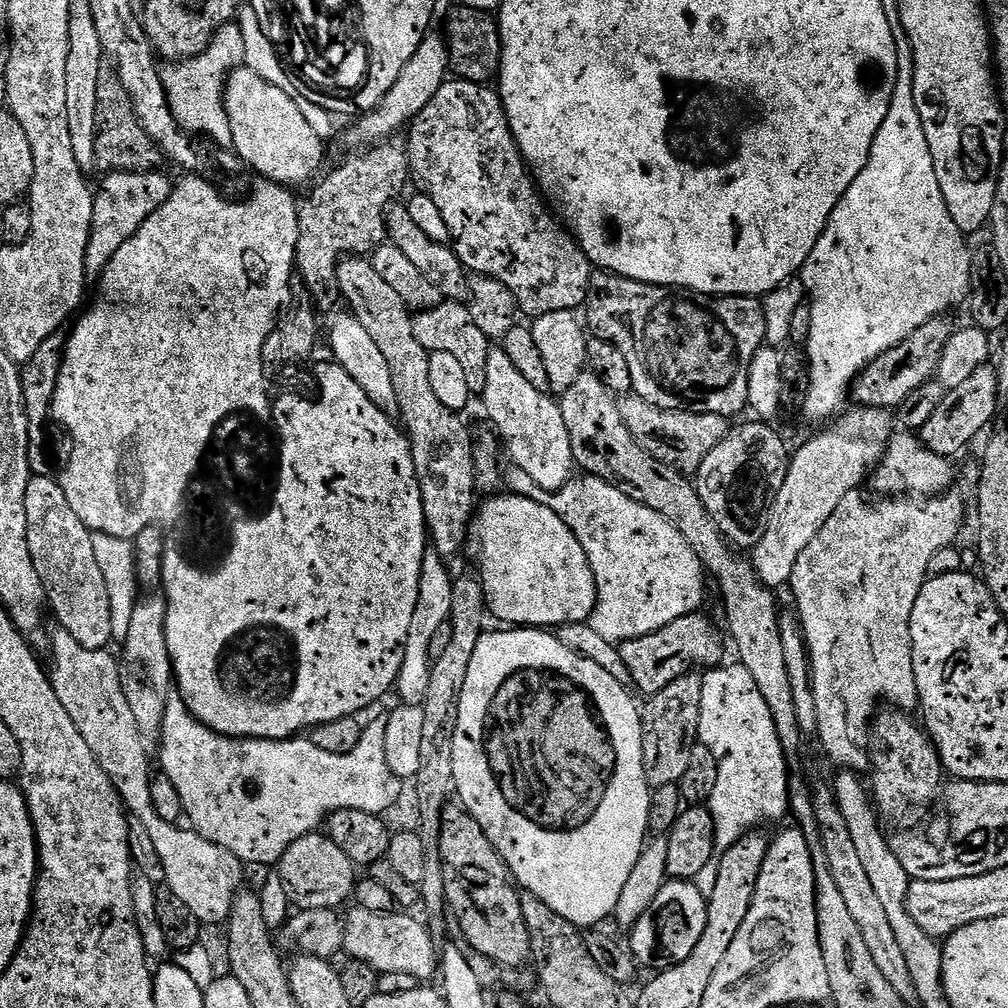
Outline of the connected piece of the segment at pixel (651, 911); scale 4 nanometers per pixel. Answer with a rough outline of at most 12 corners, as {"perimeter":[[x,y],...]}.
{"perimeter":[[669,879],[630,929],[641,965],[682,962],[706,930],[708,902]]}

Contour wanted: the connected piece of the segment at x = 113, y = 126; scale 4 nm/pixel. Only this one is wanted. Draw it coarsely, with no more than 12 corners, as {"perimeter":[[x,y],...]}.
{"perimeter":[[112,70],[98,78],[96,168],[154,172],[165,163]]}

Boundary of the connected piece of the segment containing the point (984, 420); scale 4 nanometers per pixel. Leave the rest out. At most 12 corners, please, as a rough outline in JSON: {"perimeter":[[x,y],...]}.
{"perimeter":[[983,364],[945,391],[918,429],[934,454],[956,455],[1002,404],[999,374]]}

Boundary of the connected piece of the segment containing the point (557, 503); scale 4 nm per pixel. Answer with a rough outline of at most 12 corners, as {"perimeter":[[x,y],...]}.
{"perimeter":[[587,474],[506,484],[582,542],[591,626],[657,632],[701,611],[706,569],[662,514]]}

